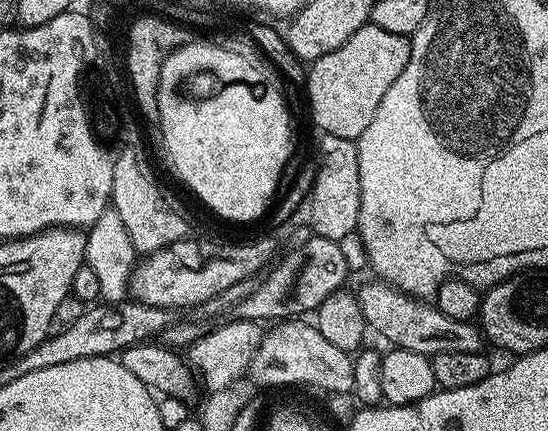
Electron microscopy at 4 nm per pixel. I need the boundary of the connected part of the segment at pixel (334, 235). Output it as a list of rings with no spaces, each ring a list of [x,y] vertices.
[[[322,134],[320,139],[321,157],[307,209],[310,209],[312,232],[316,236],[342,242],[346,240],[345,237],[351,237],[356,232],[361,206],[357,145],[354,140],[329,134]]]

